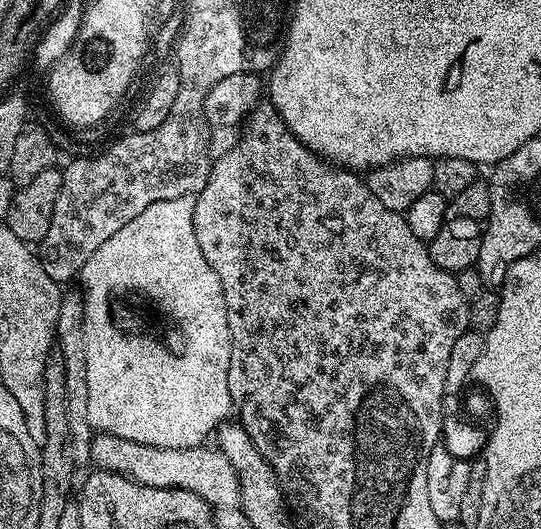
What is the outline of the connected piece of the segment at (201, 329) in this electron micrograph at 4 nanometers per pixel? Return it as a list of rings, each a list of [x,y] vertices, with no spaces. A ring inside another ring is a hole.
[[[187,195],[186,197],[173,197],[171,201],[158,201],[146,209],[142,209],[142,213],[138,213],[138,217],[134,217],[134,221],[129,221],[127,225],[122,225],[122,229],[118,229],[118,233],[114,233],[114,237],[110,237],[110,241],[103,243],[94,253],[94,257],[90,257],[90,261],[86,261],[86,265],[80,271],[78,279],[81,284],[85,281],[96,281],[94,285],[112,285],[112,283],[120,283],[122,285],[122,283],[128,283],[132,279],[134,283],[146,285],[144,289],[140,287],[140,291],[152,291],[151,299],[160,299],[160,307],[164,307],[164,311],[172,311],[172,315],[176,315],[176,323],[180,323],[180,327],[184,327],[184,335],[188,335],[188,355],[184,355],[184,359],[172,359],[172,355],[164,355],[164,353],[162,353],[162,357],[138,357],[137,343],[138,341],[142,341],[142,339],[130,340],[125,339],[122,335],[116,335],[106,317],[98,319],[98,323],[94,323],[94,325],[84,323],[84,344],[86,345],[86,417],[90,421],[93,432],[113,435],[131,443],[154,445],[155,447],[165,447],[166,449],[186,449],[187,447],[201,446],[207,440],[204,438],[208,434],[209,438],[219,428],[220,424],[233,414],[234,408],[232,406],[232,398],[230,397],[230,385],[228,384],[232,338],[230,337],[230,325],[228,324],[226,297],[222,293],[222,281],[218,281],[218,273],[214,273],[214,269],[210,269],[210,261],[206,261],[206,257],[202,257],[202,248],[198,245],[198,237],[194,237],[195,204],[195,198]]]

